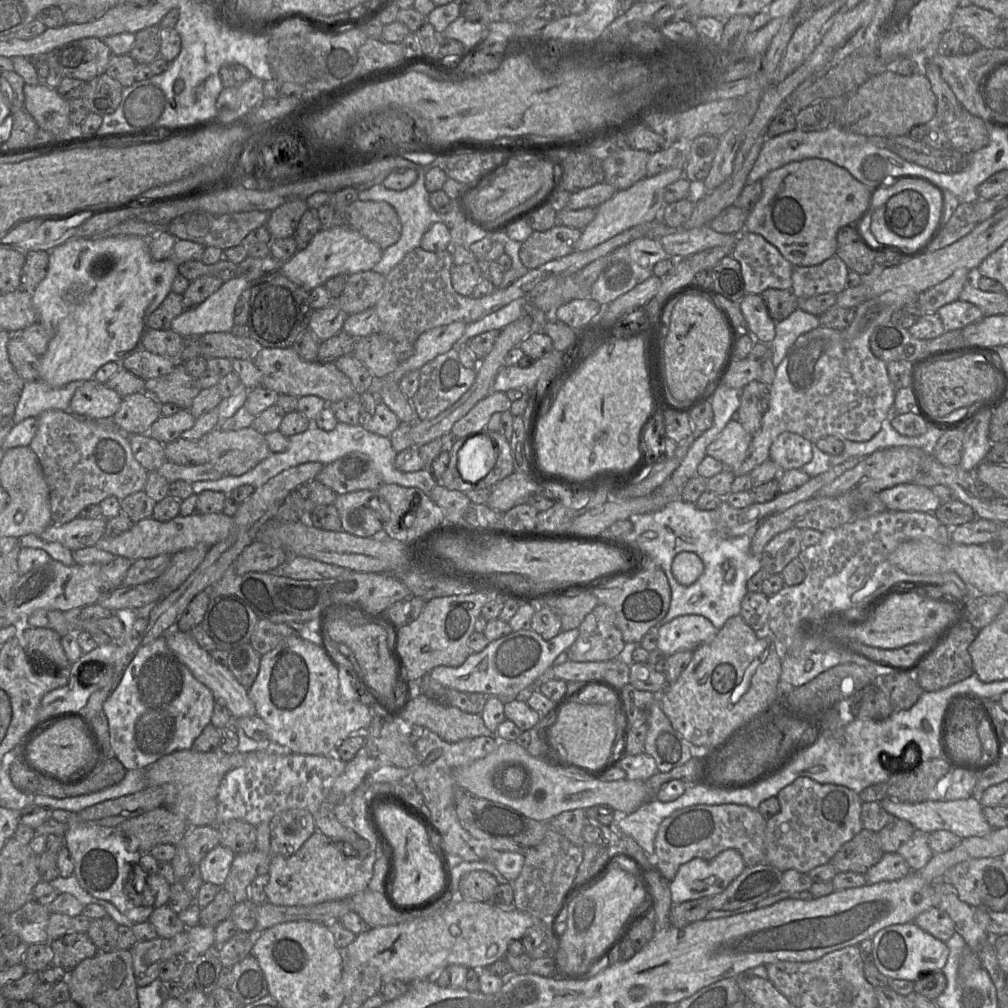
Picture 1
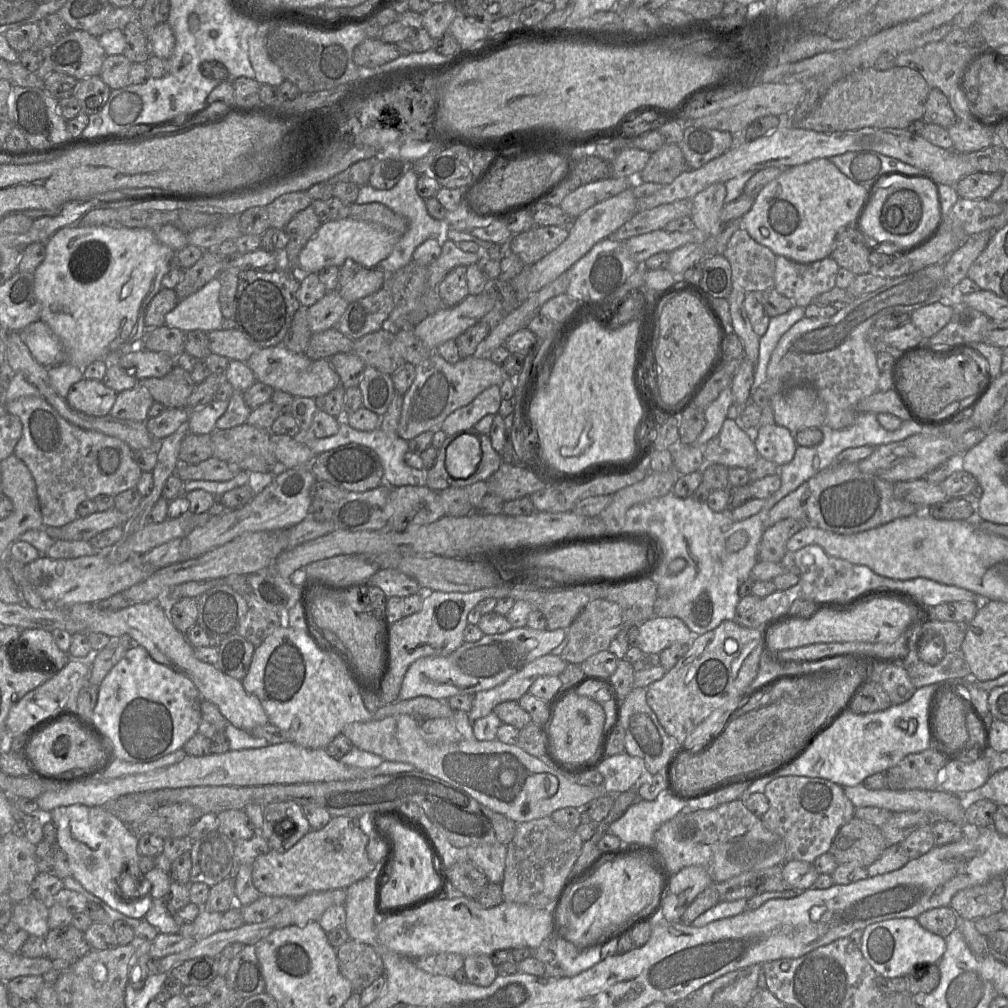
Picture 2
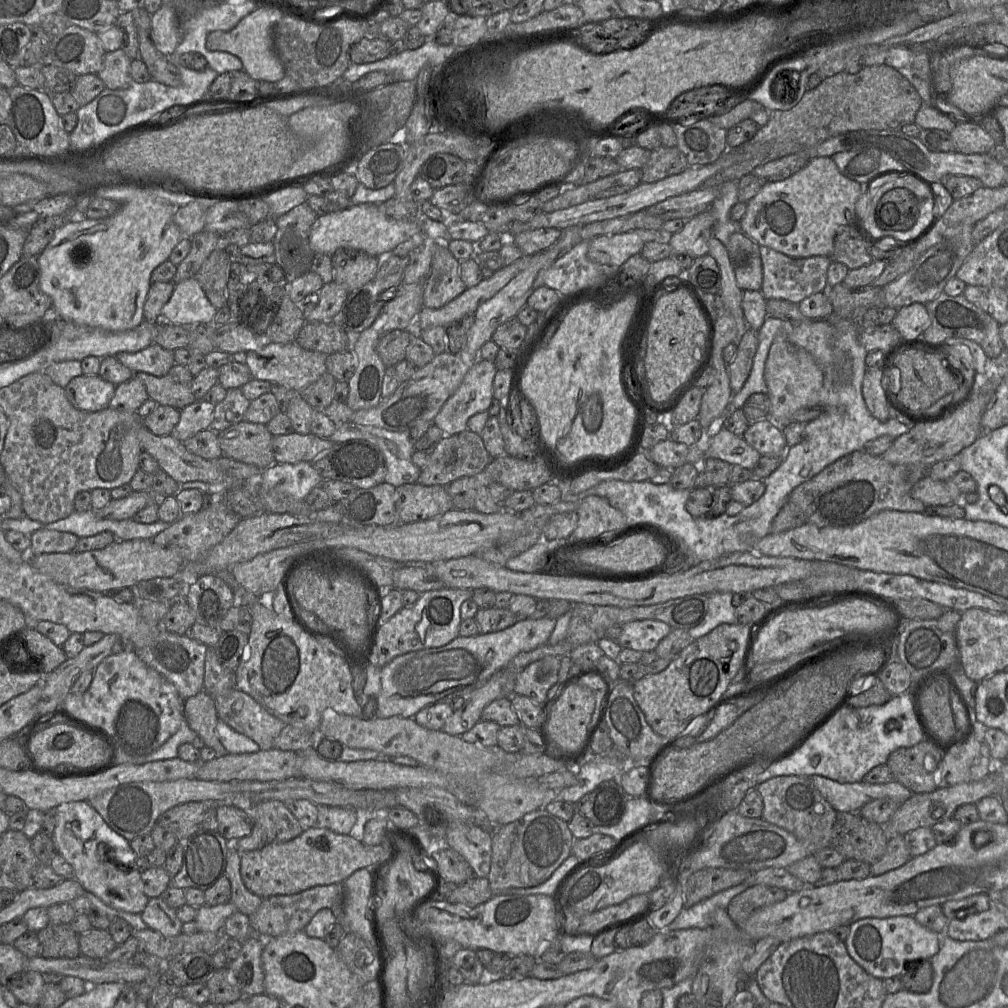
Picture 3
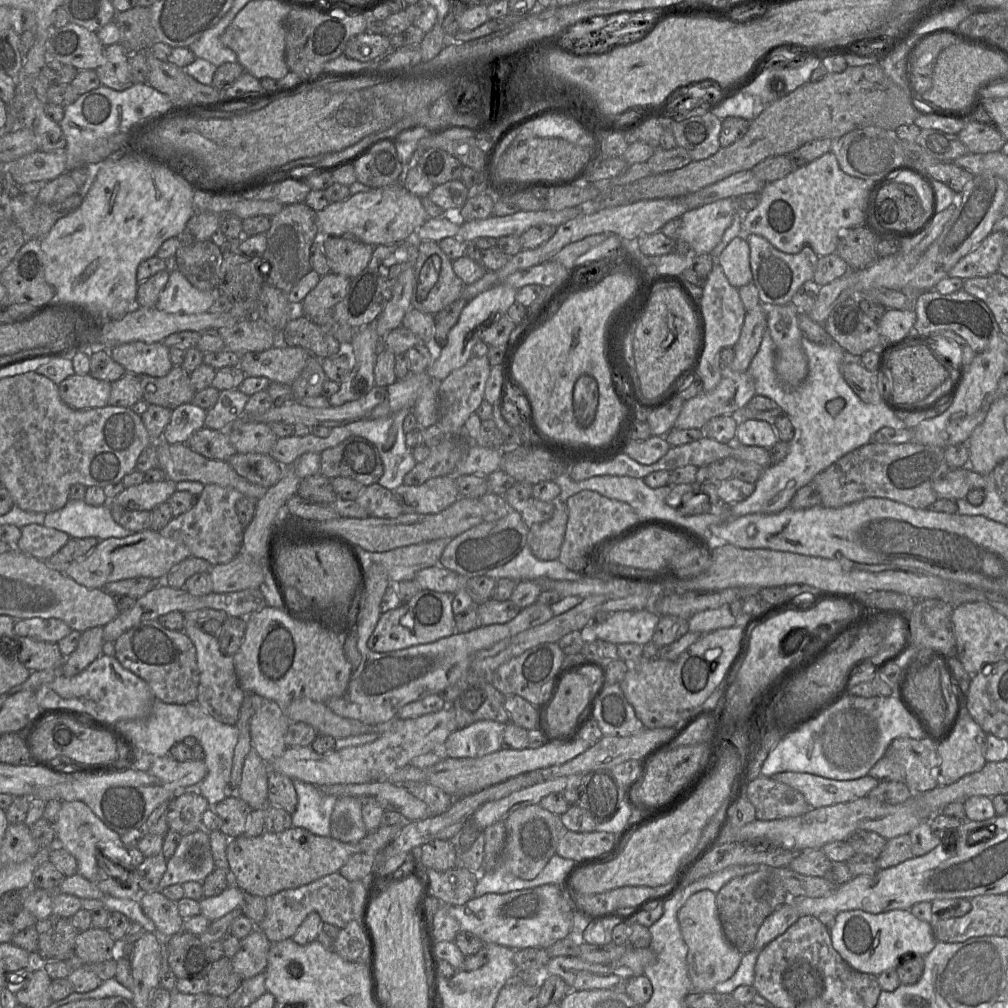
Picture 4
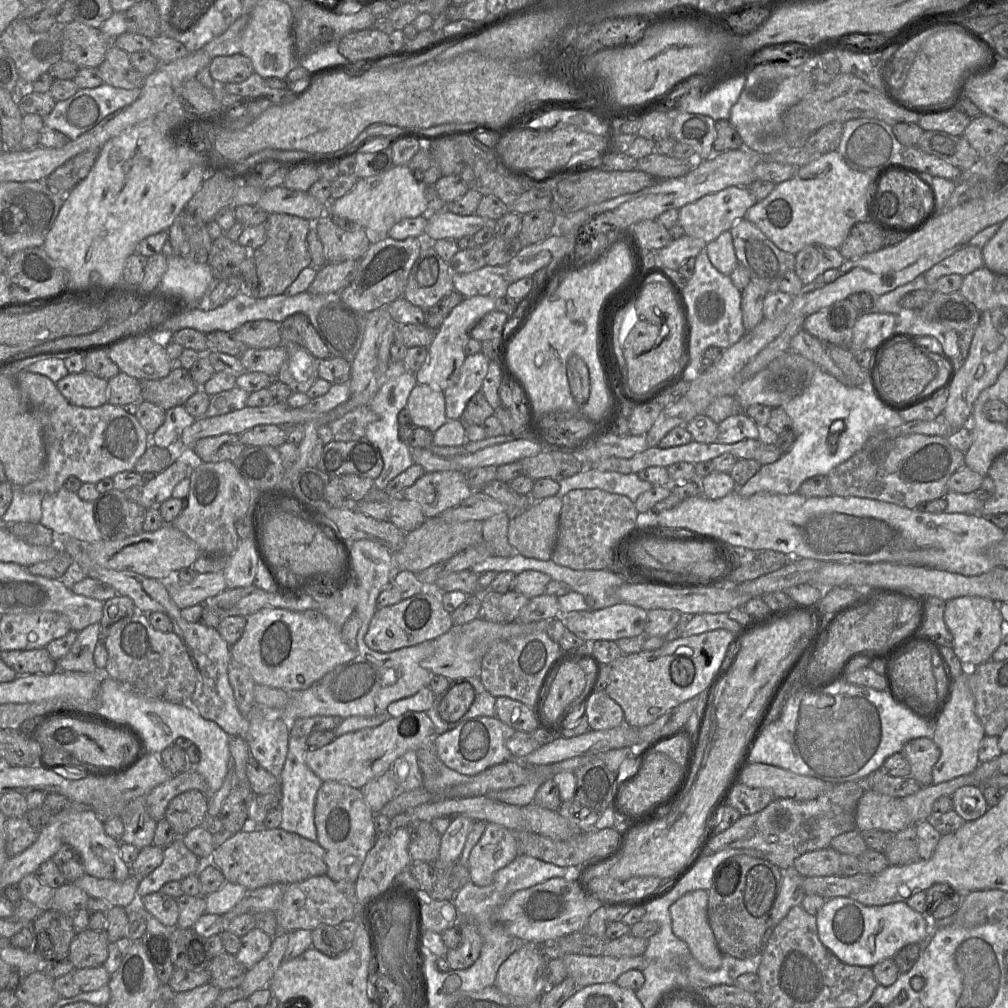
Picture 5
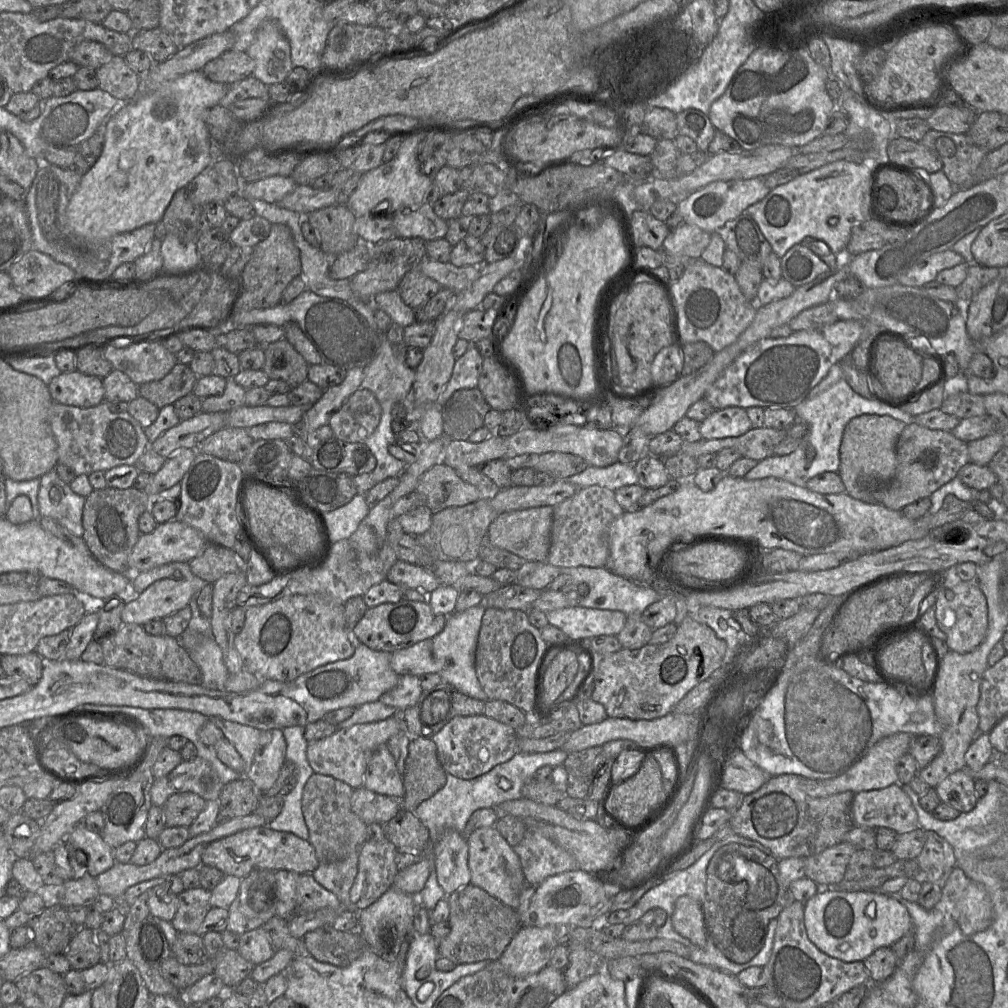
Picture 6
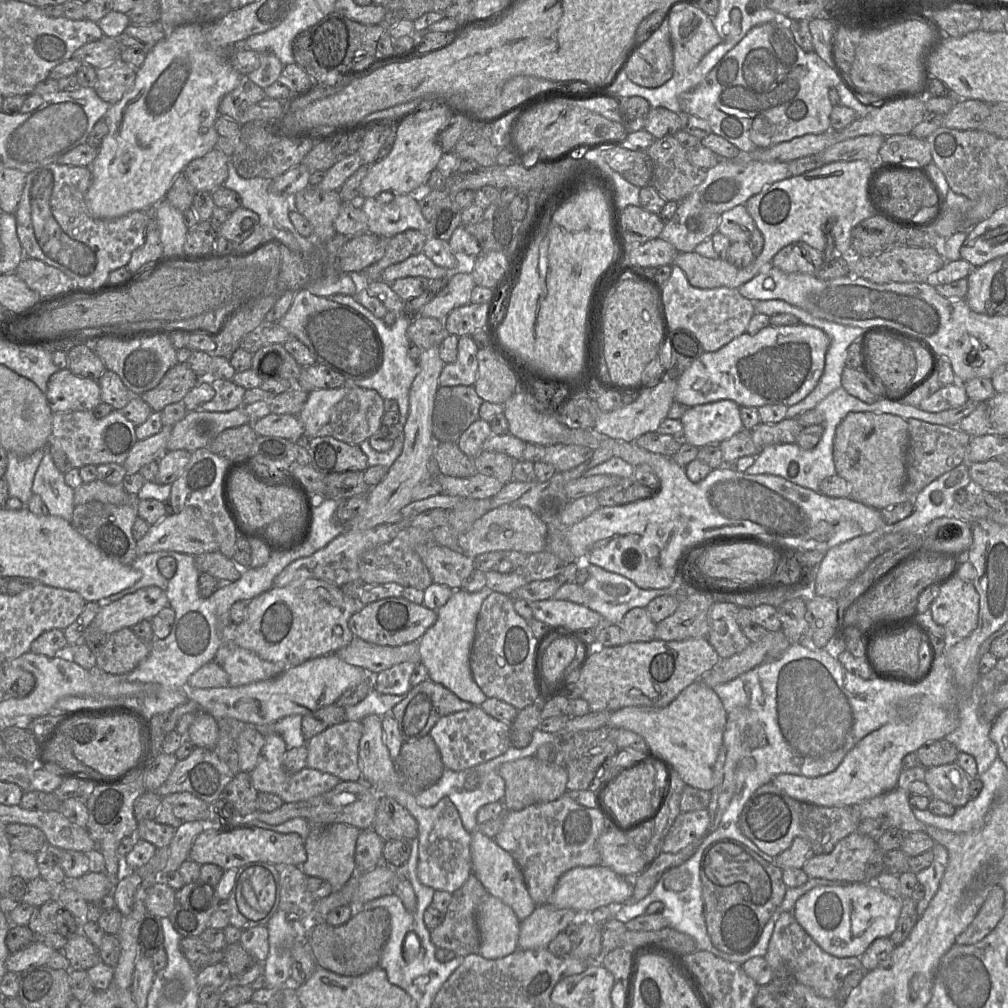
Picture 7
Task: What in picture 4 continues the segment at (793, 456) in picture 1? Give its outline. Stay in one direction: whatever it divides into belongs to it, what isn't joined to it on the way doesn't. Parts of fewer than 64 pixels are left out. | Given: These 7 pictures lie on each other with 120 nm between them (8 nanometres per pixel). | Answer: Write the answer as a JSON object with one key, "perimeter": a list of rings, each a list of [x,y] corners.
{"perimeter":[[[756,419],[740,421],[734,440],[745,446],[758,446],[766,449],[772,448],[779,441],[773,425]]]}

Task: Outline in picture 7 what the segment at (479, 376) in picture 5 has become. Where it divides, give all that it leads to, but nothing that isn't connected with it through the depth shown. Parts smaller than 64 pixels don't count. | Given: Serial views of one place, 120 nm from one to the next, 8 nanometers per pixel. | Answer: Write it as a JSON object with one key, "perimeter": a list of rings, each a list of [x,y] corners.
{"perimeter":[[[460,336],[458,357],[443,368],[439,377],[440,386],[474,386],[478,377],[478,350],[472,336]]]}

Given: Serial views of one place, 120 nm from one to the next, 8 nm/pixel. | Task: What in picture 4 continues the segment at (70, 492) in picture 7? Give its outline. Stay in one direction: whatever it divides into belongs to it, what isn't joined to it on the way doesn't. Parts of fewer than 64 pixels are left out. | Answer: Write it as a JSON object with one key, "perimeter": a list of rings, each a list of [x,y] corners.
{"perimeter":[[[70,499],[67,504],[45,515],[43,525],[68,534],[70,538],[123,538],[133,534],[116,523],[108,503],[102,506],[87,504],[84,500]]]}

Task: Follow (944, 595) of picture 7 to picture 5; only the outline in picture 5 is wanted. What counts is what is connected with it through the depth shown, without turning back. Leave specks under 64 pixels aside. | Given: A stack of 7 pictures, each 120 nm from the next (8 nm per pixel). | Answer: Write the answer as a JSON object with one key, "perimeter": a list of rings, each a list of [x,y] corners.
{"perimeter":[[[964,596],[946,602],[944,622],[953,637],[953,651],[967,667],[977,667],[991,660],[1007,628],[998,603],[978,596]]]}

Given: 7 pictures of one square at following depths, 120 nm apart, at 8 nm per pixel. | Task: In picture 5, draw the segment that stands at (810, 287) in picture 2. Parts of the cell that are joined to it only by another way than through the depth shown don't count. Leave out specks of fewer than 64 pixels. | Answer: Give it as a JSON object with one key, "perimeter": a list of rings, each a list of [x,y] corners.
{"perimeter":[[[745,218],[739,220],[730,232],[738,262],[749,271],[751,281],[766,293],[779,291],[783,275],[795,268],[795,255],[779,249],[755,224]]]}

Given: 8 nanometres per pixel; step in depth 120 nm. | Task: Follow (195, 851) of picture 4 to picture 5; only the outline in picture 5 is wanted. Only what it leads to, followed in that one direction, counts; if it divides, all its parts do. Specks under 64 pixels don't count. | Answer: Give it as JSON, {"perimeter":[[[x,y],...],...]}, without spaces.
{"perimeter":[[[177,838],[163,849],[162,863],[139,881],[138,898],[161,891],[168,882],[182,881],[188,876],[197,875],[203,864],[204,861],[191,852],[181,838]]]}

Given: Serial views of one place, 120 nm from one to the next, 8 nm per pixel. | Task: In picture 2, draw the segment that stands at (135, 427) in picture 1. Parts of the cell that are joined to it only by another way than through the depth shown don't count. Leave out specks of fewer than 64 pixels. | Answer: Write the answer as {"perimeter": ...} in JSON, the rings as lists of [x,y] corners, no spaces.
{"perimeter":[[[136,386],[117,393],[116,401],[109,415],[118,419],[145,422],[154,402],[147,389]]]}

